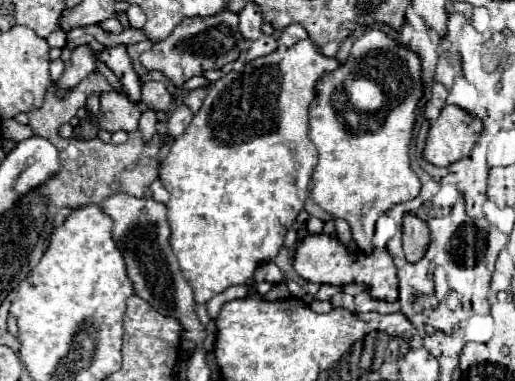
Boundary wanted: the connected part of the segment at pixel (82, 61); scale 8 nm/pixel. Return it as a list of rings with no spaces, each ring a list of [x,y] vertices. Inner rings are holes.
[[[80,44],[72,50],[72,58],[66,62],[66,70],[62,78],[56,82],[60,88],[60,96],[66,96],[66,90],[74,88],[84,80],[90,72],[96,70],[96,52],[90,44]]]

